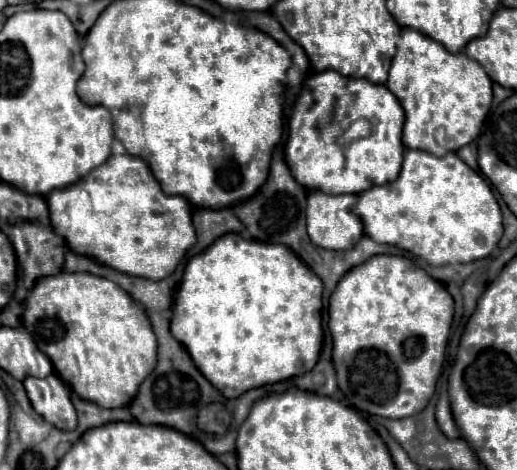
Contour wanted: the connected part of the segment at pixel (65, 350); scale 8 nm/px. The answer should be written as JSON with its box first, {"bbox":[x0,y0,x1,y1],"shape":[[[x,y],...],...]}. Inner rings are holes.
{"bbox":[23,273,157,409],"shape":[[[57,273],[39,279],[27,297],[23,325],[35,339],[37,347],[51,359],[57,375],[79,397],[93,401],[99,407],[109,409],[129,405],[139,385],[157,363],[157,339],[143,307],[117,283],[93,273]]]}

